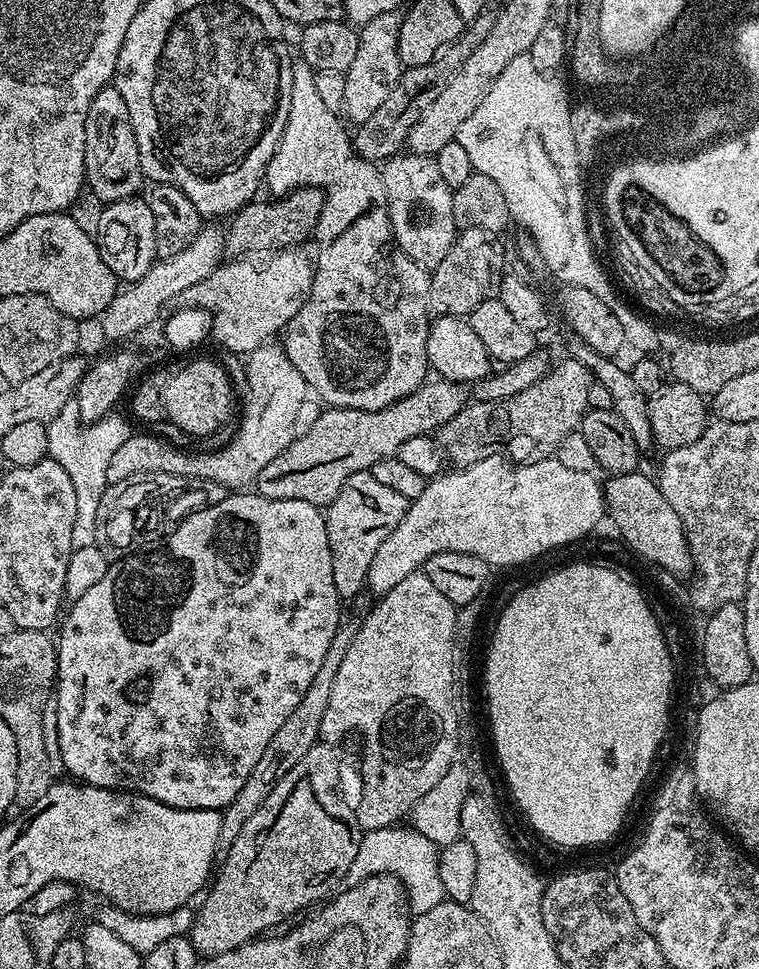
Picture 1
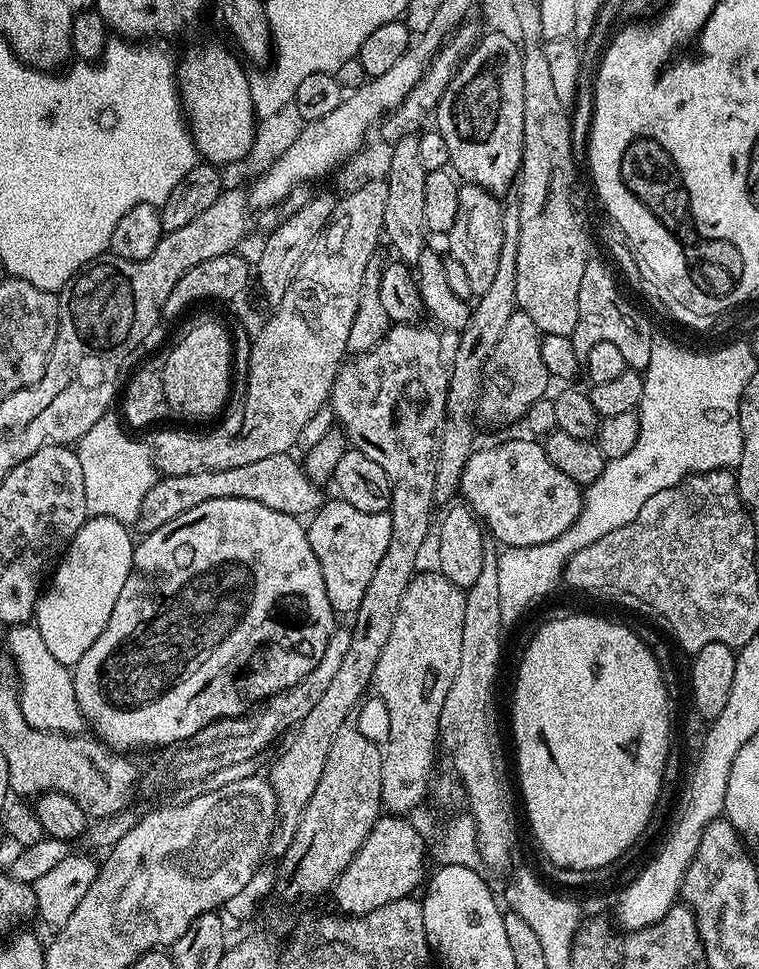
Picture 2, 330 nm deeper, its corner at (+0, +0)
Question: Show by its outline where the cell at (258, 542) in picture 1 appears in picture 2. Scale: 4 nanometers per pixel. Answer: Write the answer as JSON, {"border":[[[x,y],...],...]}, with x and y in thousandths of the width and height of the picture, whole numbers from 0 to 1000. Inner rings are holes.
{"border":[[[282,514],[282,515],[281,515],[281,516],[278,516],[278,517],[277,517],[277,518],[266,518],[266,522],[256,522],[256,526],[245,526],[245,530],[235,530],[235,535],[229,535],[229,536],[228,536],[228,537],[225,537],[225,539],[219,539],[219,543],[208,543],[208,547],[203,547],[203,548],[202,548],[202,549],[198,549],[198,550],[194,550],[194,552],[191,552],[191,553],[190,553],[190,554],[188,554],[188,556],[186,556],[186,557],[190,557],[190,558],[187,558],[187,559],[186,559],[186,561],[184,561],[184,558],[183,558],[183,560],[181,560],[181,561],[179,561],[179,562],[178,562],[178,564],[175,564],[175,567],[174,567],[174,587],[173,587],[173,588],[171,588],[171,592],[170,592],[170,593],[169,593],[169,595],[167,595],[167,596],[166,596],[166,605],[161,605],[161,609],[159,609],[159,610],[158,610],[158,611],[157,611],[157,612],[155,612],[155,621],[150,621],[150,631],[148,631],[148,632],[146,632],[146,633],[145,633],[145,642],[140,642],[140,650],[134,650],[134,654],[129,654],[129,663],[124,663],[124,667],[119,667],[119,671],[113,671],[113,675],[108,675],[108,679],[107,679],[107,680],[105,680],[105,682],[104,682],[104,683],[103,683],[103,684],[100,684],[100,685],[99,685],[99,686],[97,686],[97,688],[96,688],[96,689],[95,689],[95,690],[94,690],[94,696],[95,696],[95,703],[96,703],[96,704],[97,704],[97,716],[99,716],[99,717],[100,717],[100,719],[101,719],[101,720],[103,720],[103,729],[104,729],[104,730],[105,730],[105,732],[107,732],[107,733],[108,733],[108,737],[109,737],[109,738],[111,738],[111,741],[112,741],[112,744],[113,744],[113,747],[115,747],[115,750],[116,750],[116,751],[117,751],[117,752],[120,752],[120,751],[123,751],[123,753],[124,753],[124,754],[126,754],[126,755],[128,755],[128,757],[126,757],[126,756],[125,756],[125,759],[126,759],[126,760],[128,760],[128,761],[130,761],[130,763],[132,763],[132,764],[133,764],[133,765],[136,765],[136,767],[137,767],[137,768],[138,768],[138,769],[141,769],[141,771],[142,771],[142,772],[144,772],[144,773],[148,773],[148,774],[152,774],[152,775],[153,775],[153,776],[154,776],[154,777],[158,777],[158,778],[169,778],[169,777],[173,777],[173,775],[171,775],[171,774],[173,774],[173,772],[211,772],[211,773],[209,773],[209,774],[216,774],[216,773],[220,773],[220,772],[221,772],[221,771],[223,771],[223,770],[231,770],[231,769],[233,769],[233,768],[236,768],[236,767],[238,767],[238,766],[241,766],[241,765],[244,765],[244,764],[249,764],[249,763],[250,763],[250,762],[252,762],[252,760],[254,760],[254,759],[256,759],[256,757],[261,757],[261,753],[266,753],[266,749],[271,749],[271,748],[273,748],[273,747],[275,747],[275,746],[277,746],[277,745],[282,745],[282,744],[283,744],[283,743],[291,743],[291,742],[292,742],[292,741],[303,741],[303,740],[304,740],[304,739],[320,739],[320,738],[321,738],[321,736],[323,736],[323,734],[324,734],[324,728],[321,728],[321,714],[323,714],[323,716],[324,716],[324,717],[327,717],[327,718],[328,718],[328,720],[329,720],[329,721],[332,721],[332,724],[347,724],[347,723],[349,723],[349,722],[352,722],[352,721],[353,721],[353,719],[356,719],[356,718],[360,718],[360,717],[361,717],[361,716],[366,716],[366,715],[368,715],[368,714],[374,714],[374,713],[377,713],[377,711],[379,711],[379,710],[381,710],[381,709],[382,709],[382,708],[387,708],[387,707],[389,707],[389,706],[390,706],[390,705],[393,705],[393,703],[395,703],[395,702],[397,702],[397,701],[398,701],[398,700],[403,700],[403,696],[408,696],[408,691],[414,691],[414,687],[419,687],[419,683],[424,683],[424,675],[426,675],[426,673],[428,673],[428,671],[430,671],[430,663],[431,663],[431,662],[432,662],[432,659],[433,659],[433,658],[435,658],[435,654],[436,654],[436,653],[437,653],[437,650],[439,650],[439,648],[441,648],[441,647],[444,647],[444,644],[445,644],[445,636],[444,636],[444,633],[441,633],[441,632],[439,632],[439,630],[437,630],[437,626],[436,626],[436,625],[435,625],[435,617],[430,617],[430,601],[424,601],[424,584],[419,584],[419,576],[414,576],[414,568],[408,568],[408,557],[407,557],[407,555],[406,555],[406,546],[404,546],[404,544],[402,544],[402,542],[401,542],[401,541],[399,541],[399,540],[397,540],[397,538],[395,538],[395,537],[394,537],[394,536],[391,536],[391,534],[389,534],[389,533],[383,533],[383,531],[382,531],[382,530],[372,530],[372,526],[356,526],[356,522],[344,522],[344,521],[343,521],[343,520],[341,520],[341,518],[329,518],[329,517],[328,517],[328,516],[325,516],[325,515],[324,515],[324,514]],[[341,669],[343,669],[343,673],[344,673],[344,675],[345,675],[345,676],[348,676],[348,681],[343,681],[343,682],[340,682],[340,683],[339,683],[339,685],[337,685],[337,686],[335,686],[335,687],[333,687],[333,689],[332,689],[332,690],[329,690],[329,691],[328,691],[328,693],[327,693],[327,695],[324,695],[324,696],[323,696],[323,698],[321,698],[321,714],[320,714],[320,712],[319,712],[319,711],[316,711],[316,698],[315,698],[315,693],[316,693],[316,689],[321,689],[321,688],[324,688],[324,687],[325,687],[325,685],[327,685],[327,684],[329,684],[329,683],[331,683],[331,681],[332,681],[332,680],[335,680],[335,679],[336,679],[336,677],[337,677],[337,672],[340,672],[340,671],[341,671]]]}

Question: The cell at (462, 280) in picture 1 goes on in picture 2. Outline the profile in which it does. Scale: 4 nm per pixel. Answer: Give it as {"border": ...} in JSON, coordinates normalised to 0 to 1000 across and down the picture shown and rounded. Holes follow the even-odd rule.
{"border":[[[613,189],[603,200],[603,225],[588,241],[594,267],[614,279],[623,303],[639,301],[648,294],[651,283],[656,279],[656,262],[661,262],[661,211],[650,199],[627,190]]]}

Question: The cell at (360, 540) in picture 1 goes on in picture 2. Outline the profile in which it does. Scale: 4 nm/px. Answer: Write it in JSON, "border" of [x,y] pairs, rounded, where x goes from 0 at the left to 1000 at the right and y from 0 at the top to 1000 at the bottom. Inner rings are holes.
{"border":[[[428,515],[403,544],[408,568],[414,568],[419,584],[424,584],[424,601],[430,601],[430,617],[435,617],[439,632],[466,634],[477,625],[482,605],[493,596],[493,587],[503,580],[503,572],[509,572],[509,563],[514,563],[514,530],[511,527],[482,530],[482,526],[472,526],[455,516]]]}

